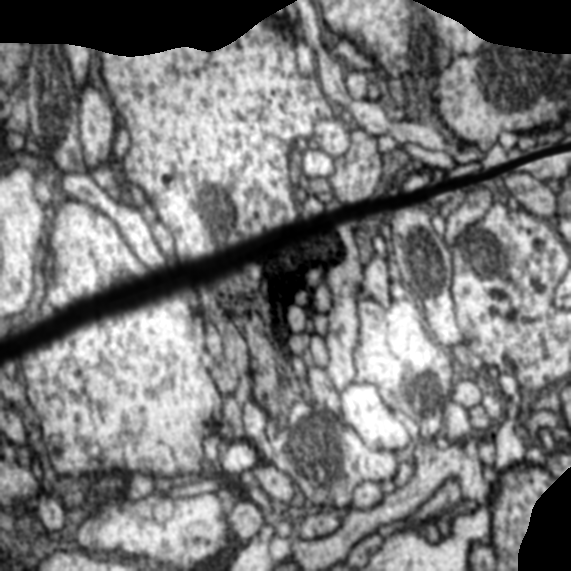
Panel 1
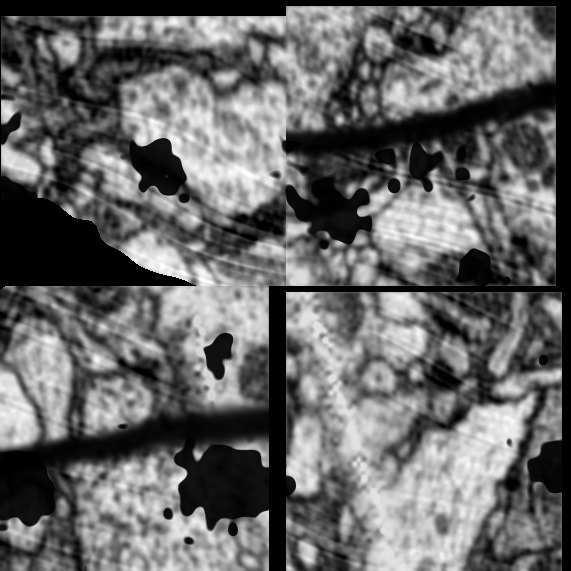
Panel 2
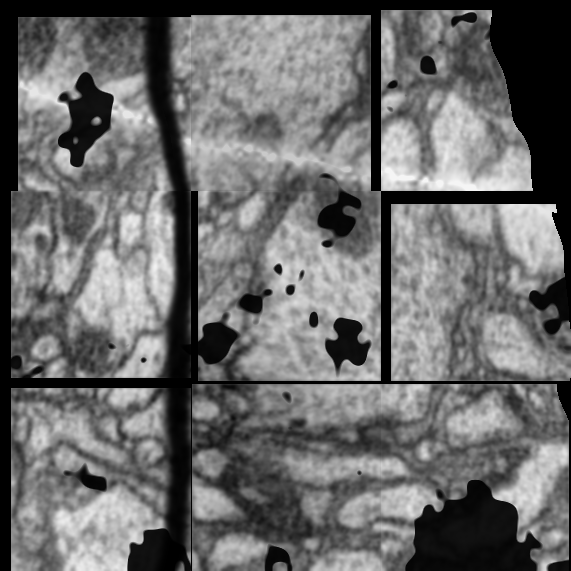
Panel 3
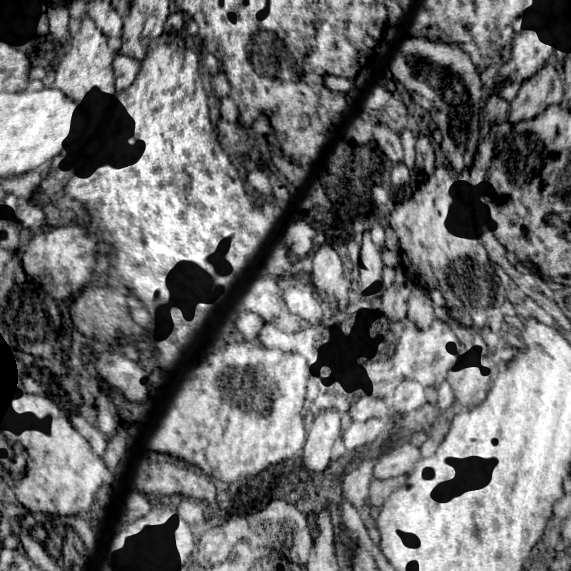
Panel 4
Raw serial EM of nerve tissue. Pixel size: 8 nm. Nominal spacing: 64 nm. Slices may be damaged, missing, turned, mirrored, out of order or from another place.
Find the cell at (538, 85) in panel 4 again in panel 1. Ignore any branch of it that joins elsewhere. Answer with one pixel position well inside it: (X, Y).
(477, 204)

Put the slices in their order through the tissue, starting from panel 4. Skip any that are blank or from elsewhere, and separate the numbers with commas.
4, 2, 1, 3

